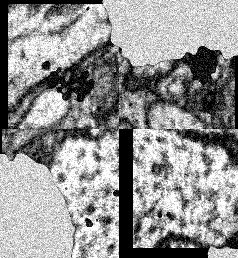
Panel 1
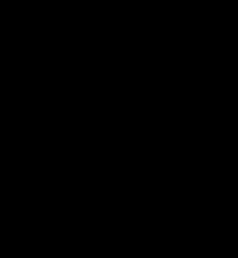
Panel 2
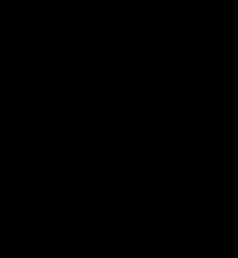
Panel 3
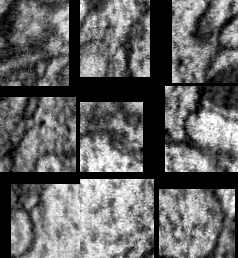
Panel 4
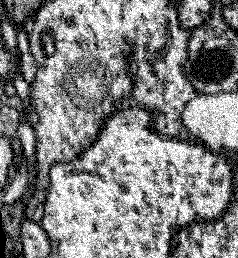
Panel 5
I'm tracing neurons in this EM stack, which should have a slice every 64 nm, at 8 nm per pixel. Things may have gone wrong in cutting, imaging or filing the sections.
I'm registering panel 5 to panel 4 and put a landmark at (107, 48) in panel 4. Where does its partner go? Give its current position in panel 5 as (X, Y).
(97, 61)

